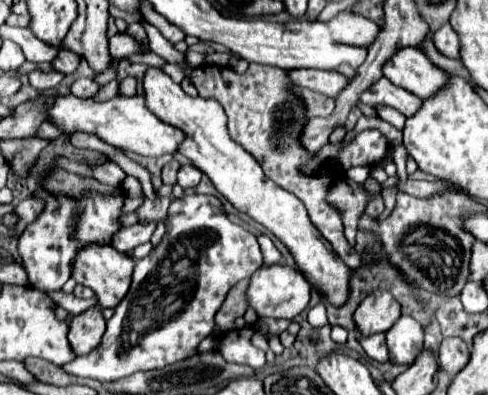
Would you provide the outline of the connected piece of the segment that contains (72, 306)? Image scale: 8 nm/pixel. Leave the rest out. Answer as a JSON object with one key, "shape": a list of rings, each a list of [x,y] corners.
{"shape":[[[50,292],[48,294],[52,300],[56,300],[56,304],[60,304],[64,310],[68,310],[70,314],[82,314],[82,312],[86,312],[88,308],[92,308],[92,306],[98,306],[98,300],[96,298],[90,298],[90,300],[80,300],[80,298],[76,298],[74,294],[64,294],[64,292]]]}

